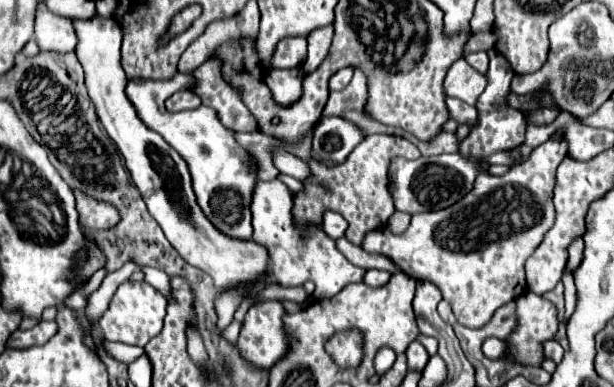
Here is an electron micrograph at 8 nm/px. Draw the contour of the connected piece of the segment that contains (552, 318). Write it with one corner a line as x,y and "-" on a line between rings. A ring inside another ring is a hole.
527,291
517,299
517,315
517,331
507,339
511,345
509,355
521,363
539,365
543,357
541,343
553,339
557,333
557,309
543,297

